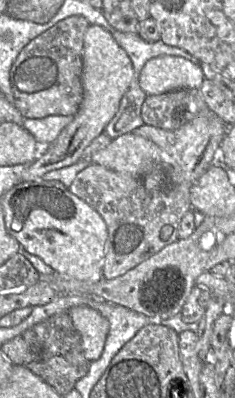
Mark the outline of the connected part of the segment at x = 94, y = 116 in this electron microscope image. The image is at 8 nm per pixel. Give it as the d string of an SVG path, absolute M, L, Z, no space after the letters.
M89 25L84 36L81 74L83 100L79 111L73 121L62 130L57 140L40 151L37 159L27 166L22 174L22 180L32 182L50 171L78 163L86 147L104 132L106 125L115 115L132 76L132 62L111 33L99 25Z

